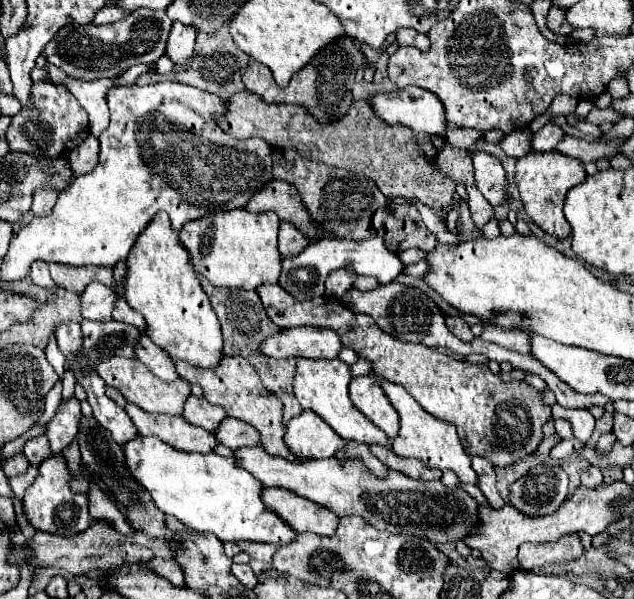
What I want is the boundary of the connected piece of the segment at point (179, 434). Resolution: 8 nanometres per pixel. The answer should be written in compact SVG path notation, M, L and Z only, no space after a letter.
M132 403L126 405L126 413L130 415L140 435L158 437L180 451L206 455L218 447L218 441L210 431L190 425L178 415L150 415Z

